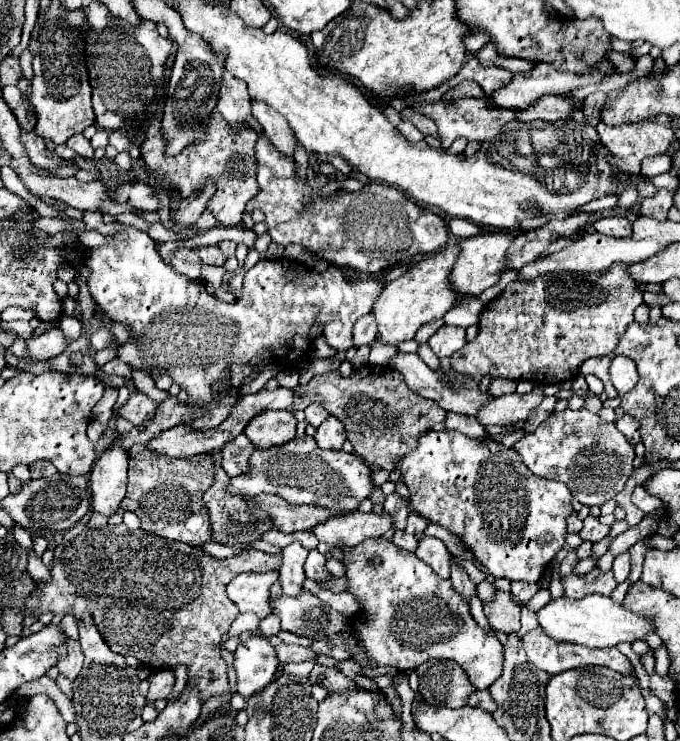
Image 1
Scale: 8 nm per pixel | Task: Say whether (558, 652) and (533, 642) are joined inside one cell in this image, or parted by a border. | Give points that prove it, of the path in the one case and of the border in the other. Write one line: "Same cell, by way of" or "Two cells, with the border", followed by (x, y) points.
Same cell, by way of (547, 643)

